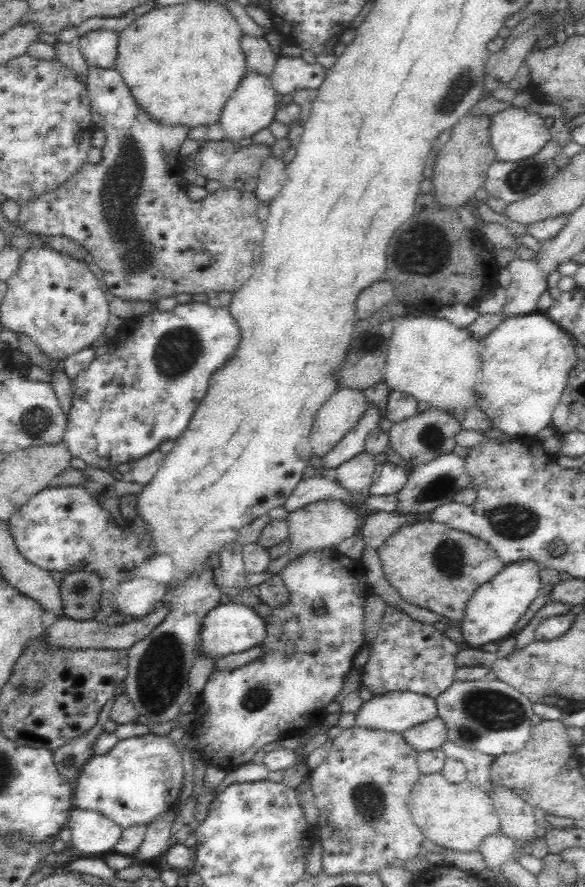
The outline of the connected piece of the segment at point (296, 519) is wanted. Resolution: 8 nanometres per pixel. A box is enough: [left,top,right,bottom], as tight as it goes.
[268,500,360,574]

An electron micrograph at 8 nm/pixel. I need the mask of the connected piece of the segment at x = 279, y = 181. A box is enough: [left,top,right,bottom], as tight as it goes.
[255,157,287,206]

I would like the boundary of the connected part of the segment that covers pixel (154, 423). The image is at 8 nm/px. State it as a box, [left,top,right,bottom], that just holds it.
[63,302,240,470]

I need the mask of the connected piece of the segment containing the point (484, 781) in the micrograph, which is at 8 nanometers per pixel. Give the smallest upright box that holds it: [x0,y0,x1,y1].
[441,740,494,789]

